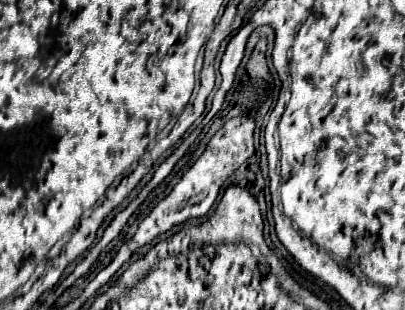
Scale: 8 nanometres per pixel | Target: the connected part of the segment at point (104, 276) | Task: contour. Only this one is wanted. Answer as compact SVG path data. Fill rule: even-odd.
M238 116L238 118L228 120L228 122L210 138L204 154L202 154L202 156L194 162L194 166L180 178L180 182L174 186L174 190L140 222L130 242L126 242L126 244L118 250L118 254L112 258L112 262L88 284L88 286L94 286L92 294L96 294L96 290L102 288L102 286L122 268L122 264L130 260L130 256L136 252L138 246L140 247L150 243L154 238L158 237L158 234L168 232L170 228L182 224L182 222L188 220L188 218L204 216L204 214L212 208L212 204L214 204L214 200L216 200L216 196L218 196L224 180L226 180L236 168L240 168L240 166L254 154L254 138L252 138L252 134L254 134L254 120L250 120L250 118L246 118L246 116Z

